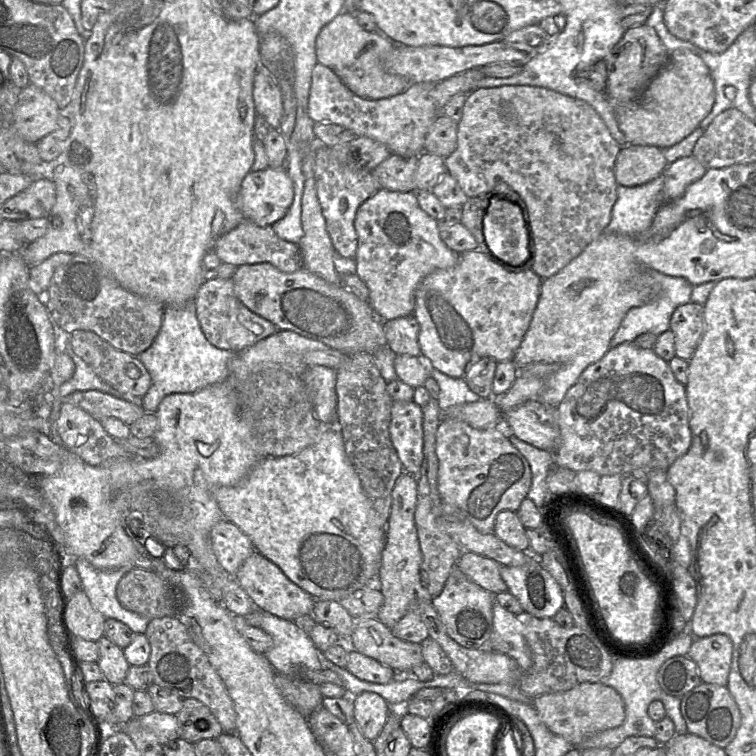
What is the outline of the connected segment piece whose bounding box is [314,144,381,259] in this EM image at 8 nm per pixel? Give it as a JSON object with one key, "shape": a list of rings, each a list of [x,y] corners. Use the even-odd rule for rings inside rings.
{"shape":[[[319,144],[316,149],[314,177],[317,197],[326,220],[326,229],[336,253],[345,258],[355,258],[358,236],[355,216],[358,208],[372,197],[381,186],[370,171],[354,171],[342,166],[333,156],[331,147]]]}

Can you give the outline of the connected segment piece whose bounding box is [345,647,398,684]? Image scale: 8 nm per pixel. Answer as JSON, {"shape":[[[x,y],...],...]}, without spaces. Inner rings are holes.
{"shape":[[[349,647],[345,668],[358,679],[378,684],[387,684],[398,674],[392,668],[361,654],[351,647]]]}

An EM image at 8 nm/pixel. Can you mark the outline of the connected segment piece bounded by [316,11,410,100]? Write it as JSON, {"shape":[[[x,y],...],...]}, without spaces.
{"shape":[[[342,11],[318,34],[316,56],[318,63],[332,69],[354,94],[365,99],[379,100],[398,95],[410,85],[405,77],[389,73],[383,67],[385,56],[394,46],[395,43],[380,31],[364,30],[354,12]]]}

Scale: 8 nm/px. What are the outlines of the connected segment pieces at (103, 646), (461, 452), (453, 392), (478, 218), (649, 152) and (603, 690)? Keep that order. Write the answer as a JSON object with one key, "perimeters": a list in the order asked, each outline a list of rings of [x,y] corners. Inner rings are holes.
{"perimeters":[[[[105,635],[96,641],[99,648],[97,663],[104,678],[112,685],[124,682],[130,664],[127,662],[123,649],[113,643]]],[[[442,419],[436,431],[438,458],[438,493],[442,501],[461,510],[470,523],[482,534],[494,533],[497,514],[503,510],[517,512],[531,486],[531,469],[527,459],[497,428],[477,429],[468,423]]],[[[434,369],[431,376],[439,384],[437,400],[441,413],[450,406],[476,402],[481,399],[480,395],[469,388],[464,378],[451,377],[438,369]]],[[[483,194],[480,196],[470,197],[468,200],[461,206],[462,208],[462,217],[460,223],[463,224],[475,238],[478,249],[475,251],[479,251],[494,260],[498,263],[505,266],[510,271],[519,271],[523,270],[520,267],[513,267],[507,265],[501,260],[497,259],[489,249],[484,233],[483,233],[483,218],[486,213],[488,206],[491,203],[491,200],[495,196],[490,196],[489,194]]],[[[622,146],[615,162],[615,178],[618,185],[641,185],[663,175],[667,165],[663,149],[660,147]]],[[[585,682],[568,691],[543,694],[533,700],[533,706],[546,726],[573,747],[596,733],[620,726],[626,716],[620,694],[602,682]]]]}

